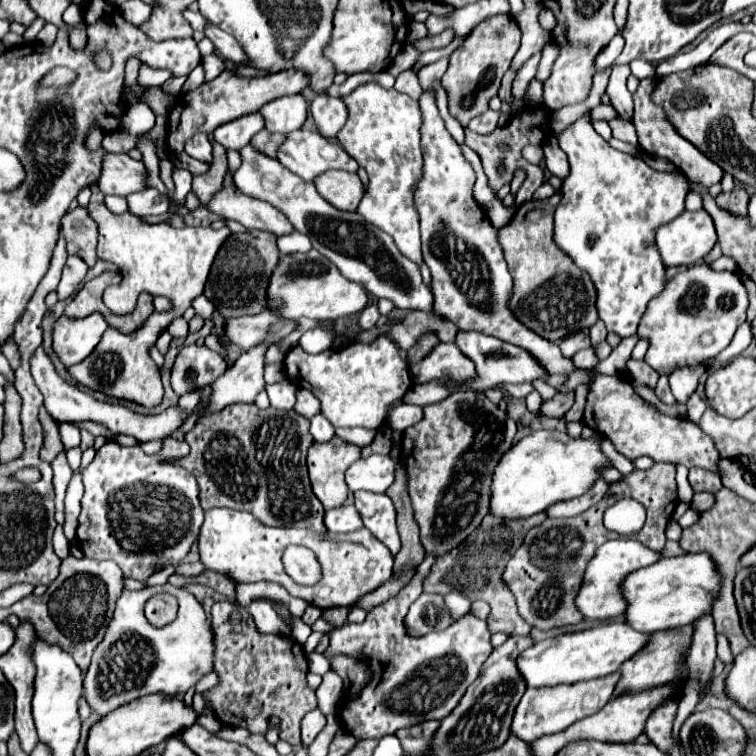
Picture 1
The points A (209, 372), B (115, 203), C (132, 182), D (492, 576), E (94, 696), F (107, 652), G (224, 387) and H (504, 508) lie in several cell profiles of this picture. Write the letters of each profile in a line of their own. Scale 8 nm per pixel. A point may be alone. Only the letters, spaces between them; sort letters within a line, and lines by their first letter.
A
B
C
D
E F
G
H

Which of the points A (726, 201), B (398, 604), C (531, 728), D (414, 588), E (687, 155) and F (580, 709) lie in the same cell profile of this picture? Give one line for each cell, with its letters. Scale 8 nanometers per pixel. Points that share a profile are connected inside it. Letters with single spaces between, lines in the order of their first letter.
A
B D
C F
E

